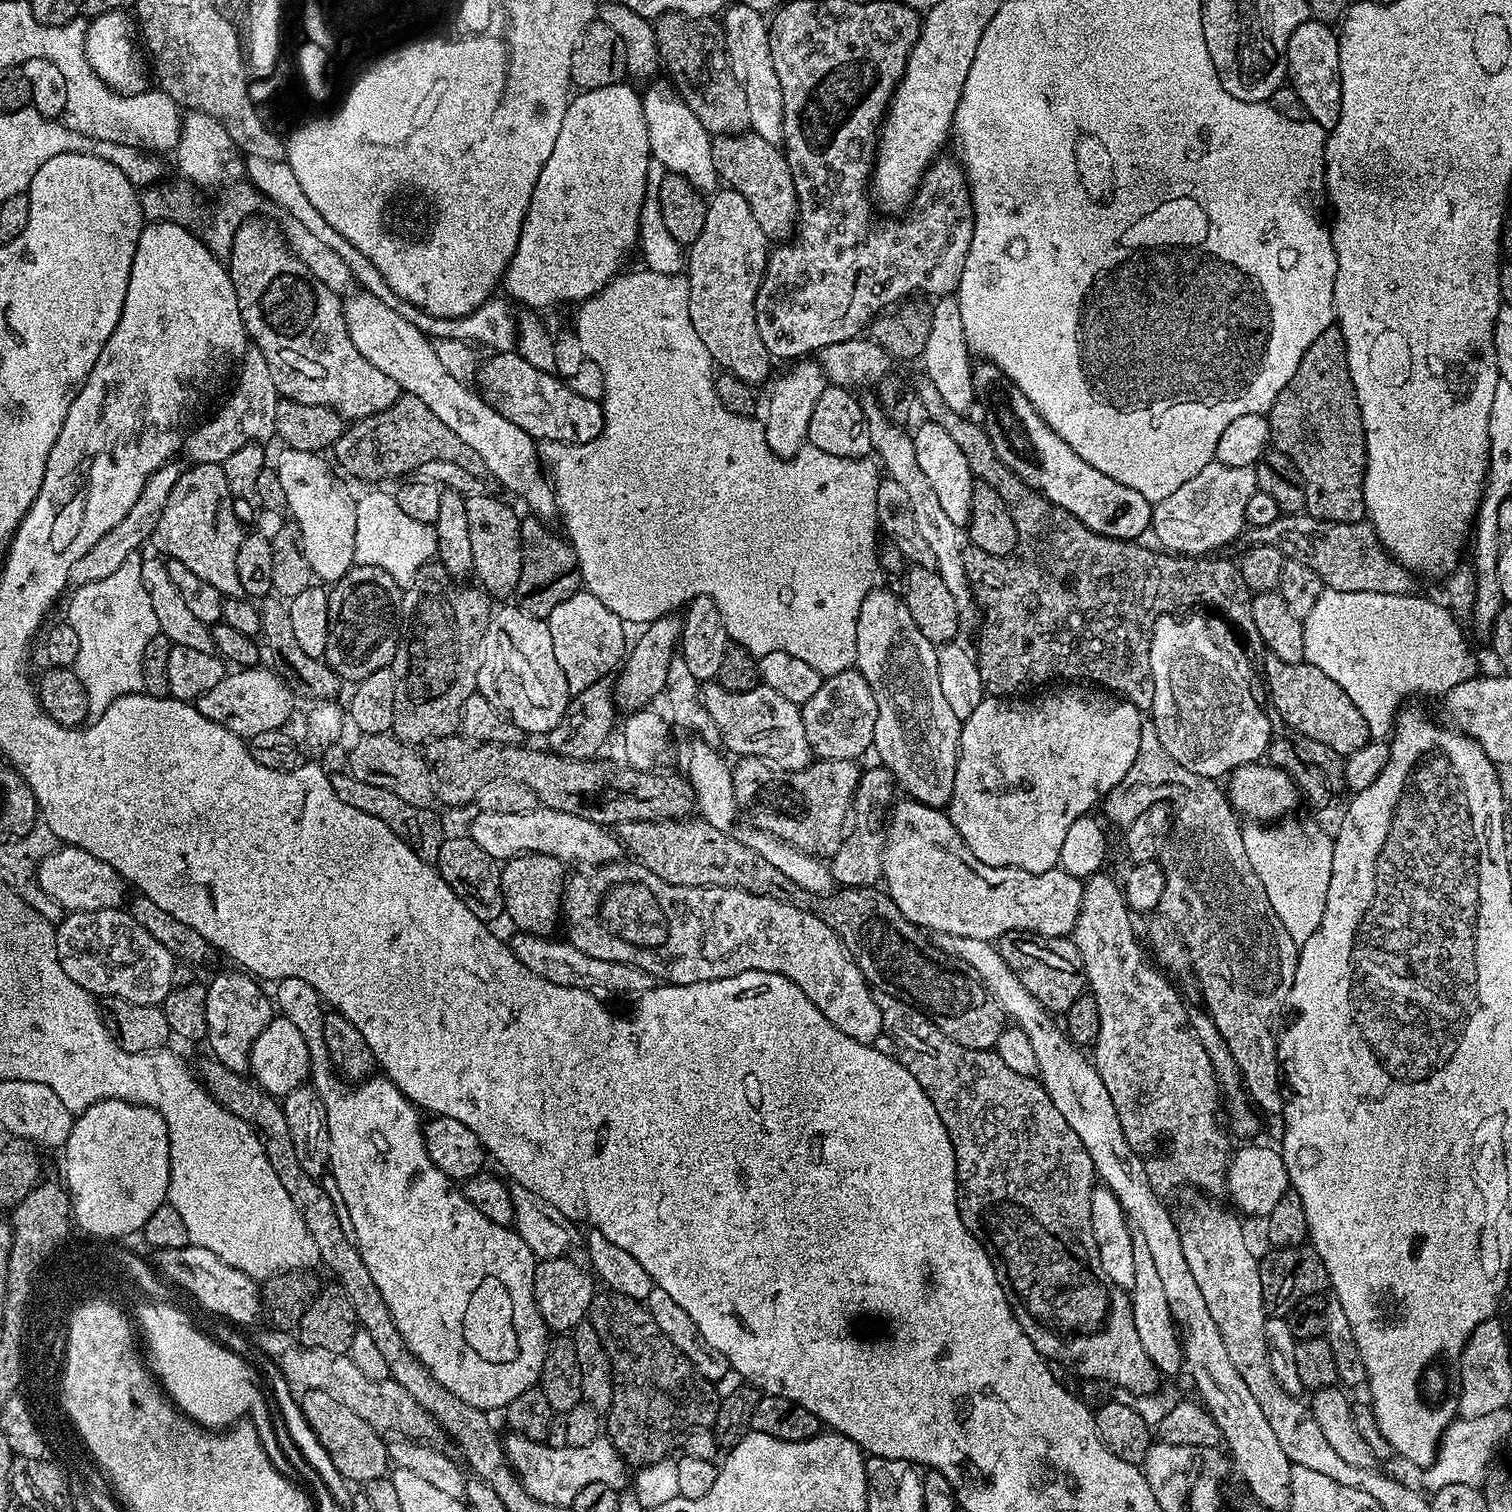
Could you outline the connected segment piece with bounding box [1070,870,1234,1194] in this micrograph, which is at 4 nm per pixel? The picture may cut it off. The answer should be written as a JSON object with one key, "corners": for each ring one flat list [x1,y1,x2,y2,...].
{"corners":[[1101,870,1083,881,1082,906,1076,929,1070,934,1082,954,1090,994,1098,1002,1095,1068,1113,1099,1126,1142,1135,1153,1147,1154,1163,1136,1172,1140,1172,1153,1168,1156,1172,1164,1160,1164,1156,1170,1154,1168,1154,1176,1161,1189,1176,1188,1179,1184,1188,1183,1201,1188,1204,1194,1223,1193,1226,1188,1225,1172,1234,1145,1231,1144,1233,1141,1229,1133,1222,1127,1220,1083,1216,1080,1206,1050,1196,1041,1196,1035,1189,1027,1189,1009,1184,1009,1175,988,1156,970,1157,965,1144,957,1136,941,1136,932,1132,929,1133,917,1124,901,1123,887,1117,881,1115,884,1106,873]]}

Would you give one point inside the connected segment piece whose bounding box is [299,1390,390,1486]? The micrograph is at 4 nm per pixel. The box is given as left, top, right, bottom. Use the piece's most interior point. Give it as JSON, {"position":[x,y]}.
{"position":[360,1454]}

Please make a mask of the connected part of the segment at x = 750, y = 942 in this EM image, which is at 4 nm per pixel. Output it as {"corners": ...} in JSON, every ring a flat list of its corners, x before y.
{"corners":[[613,862,603,866,593,867,591,870,580,870,577,876,569,875,564,885,564,899,562,901,562,916,566,921,568,919,568,933,566,939,568,943,578,946,590,958,606,958,610,962,622,962,623,964,633,964,642,970,646,970,651,976,656,977,657,981,667,982,672,986,694,986,699,980,727,980,734,978,743,972,773,972,774,974,783,974,842,1030,850,1038,854,1038,863,1044,872,1044,880,1033,884,1032,882,1026,882,1014,880,1008,876,1005,876,997,868,980,863,976,862,970,855,964,854,958,848,952,846,946,840,940,838,934,822,922,822,918,815,912,807,912,798,906,788,902,778,902,774,898,765,896,755,896,746,890,734,890,733,888,699,888,698,886,674,886,670,882,662,882,658,874,654,874,649,868,645,868,639,862,624,864,625,862]]}

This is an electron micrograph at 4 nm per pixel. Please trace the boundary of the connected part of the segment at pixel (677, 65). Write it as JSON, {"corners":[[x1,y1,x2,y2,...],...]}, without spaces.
{"corners":[[664,12,655,17,656,45,660,51,663,67,672,75,671,83,682,99,694,110,698,122,707,124,712,134,739,134,749,131,750,106,746,106,746,90,742,90,740,80,734,78,730,70,728,56,724,52,724,30,715,19,687,16,681,12]]}

